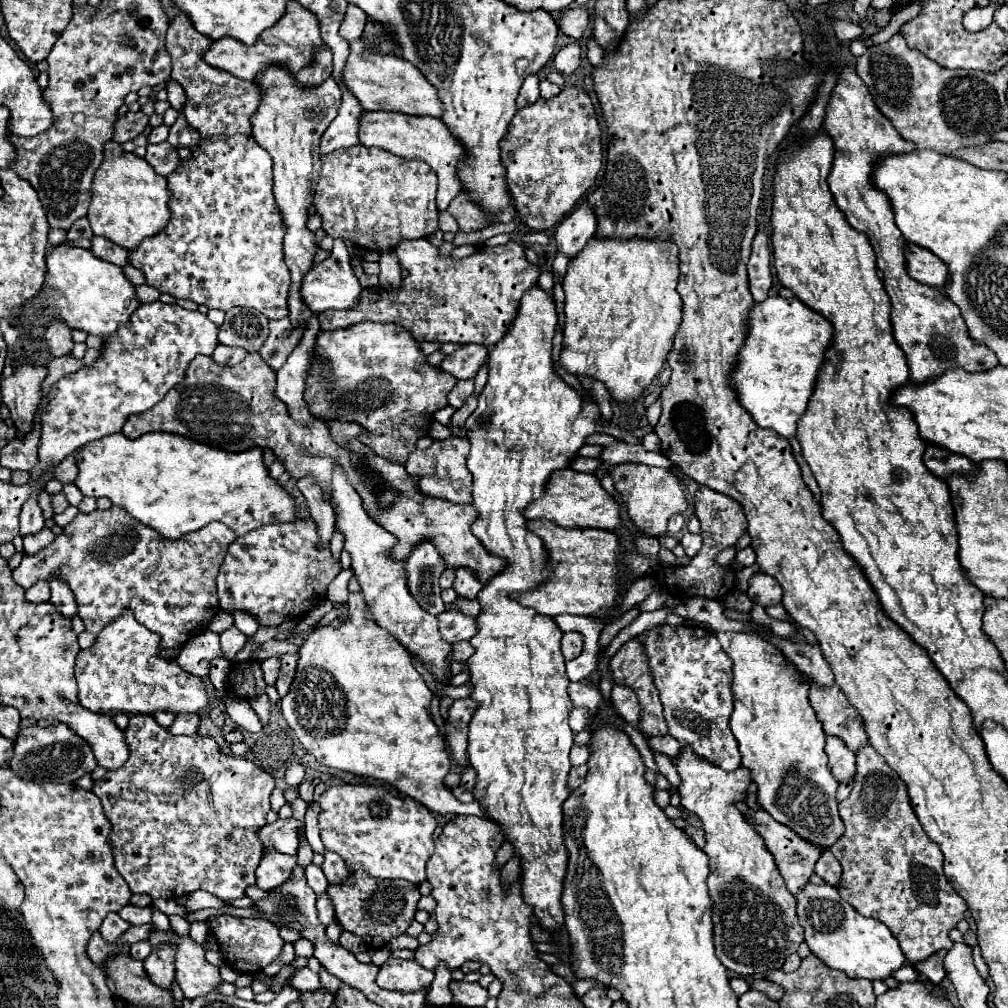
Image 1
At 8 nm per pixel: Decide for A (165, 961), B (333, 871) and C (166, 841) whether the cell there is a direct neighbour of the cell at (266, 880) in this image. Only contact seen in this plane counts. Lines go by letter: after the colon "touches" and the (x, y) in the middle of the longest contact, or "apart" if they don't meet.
A: apart
B: apart
C: touches (258, 866)

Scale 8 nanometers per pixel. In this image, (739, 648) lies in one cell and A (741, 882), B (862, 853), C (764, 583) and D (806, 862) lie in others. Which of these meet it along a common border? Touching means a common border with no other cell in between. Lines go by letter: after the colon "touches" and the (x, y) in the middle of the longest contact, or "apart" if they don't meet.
A: touches (748, 772)
B: touches (843, 824)
C: apart
D: touches (792, 830)

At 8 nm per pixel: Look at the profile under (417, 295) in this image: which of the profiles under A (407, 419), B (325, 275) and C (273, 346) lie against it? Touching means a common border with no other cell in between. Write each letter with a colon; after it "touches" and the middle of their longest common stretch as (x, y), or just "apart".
A: touches (379, 322)
B: touches (342, 308)
C: apart

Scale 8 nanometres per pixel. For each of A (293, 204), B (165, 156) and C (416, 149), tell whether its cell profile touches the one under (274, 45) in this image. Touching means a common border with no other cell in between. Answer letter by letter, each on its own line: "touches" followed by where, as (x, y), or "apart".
A: touches (272, 64)
B: apart
C: apart

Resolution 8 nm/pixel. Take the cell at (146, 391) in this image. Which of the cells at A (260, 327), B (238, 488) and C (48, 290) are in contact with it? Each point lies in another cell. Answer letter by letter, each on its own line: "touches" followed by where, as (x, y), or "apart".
A: touches (216, 335)
B: touches (98, 438)
C: touches (123, 323)

